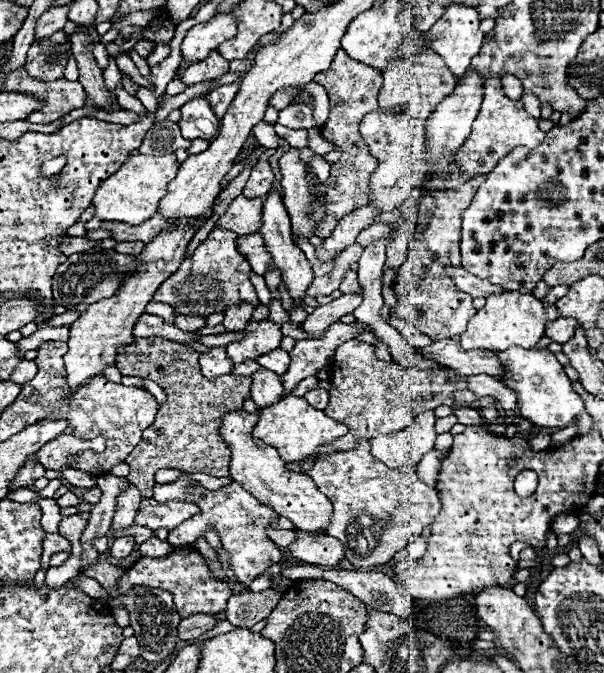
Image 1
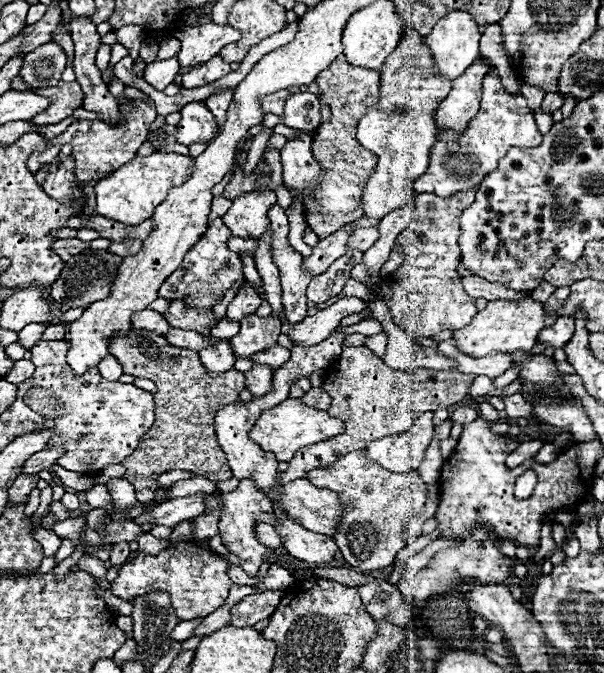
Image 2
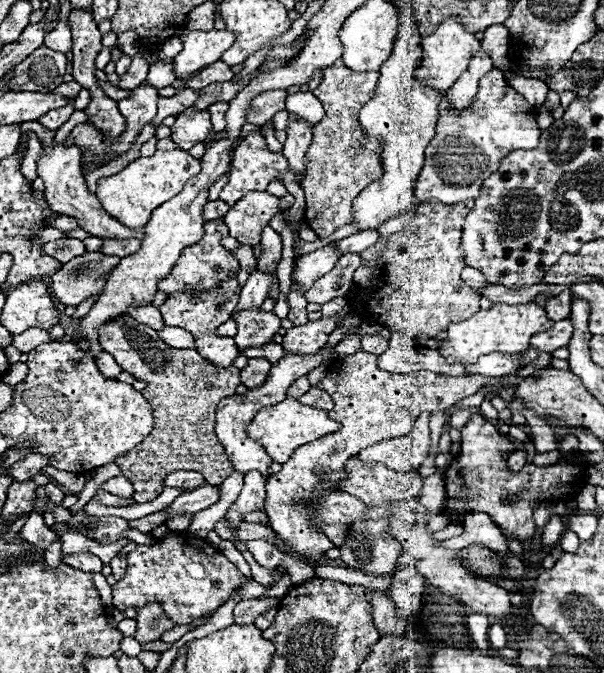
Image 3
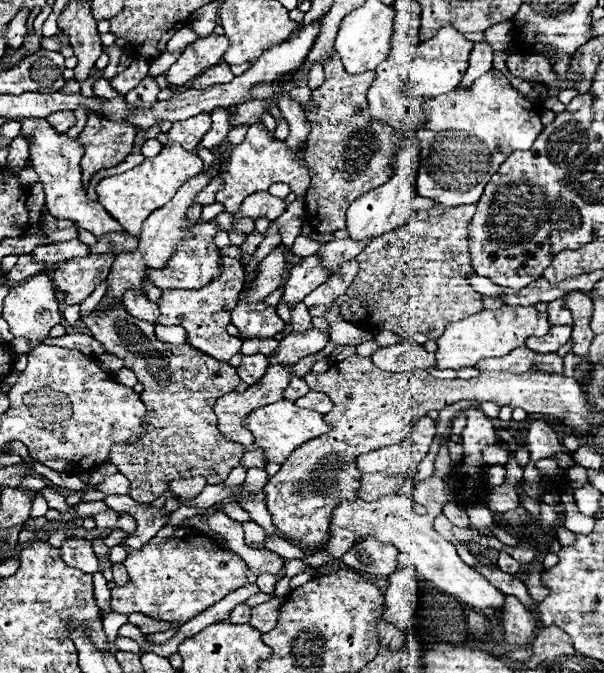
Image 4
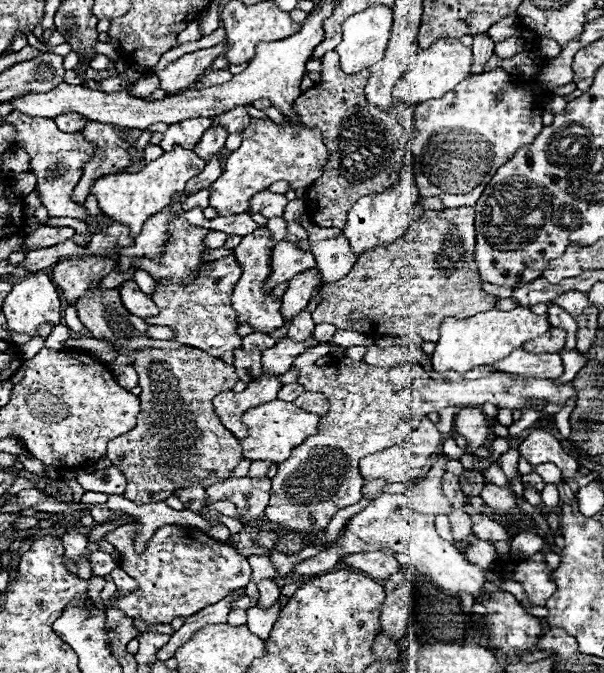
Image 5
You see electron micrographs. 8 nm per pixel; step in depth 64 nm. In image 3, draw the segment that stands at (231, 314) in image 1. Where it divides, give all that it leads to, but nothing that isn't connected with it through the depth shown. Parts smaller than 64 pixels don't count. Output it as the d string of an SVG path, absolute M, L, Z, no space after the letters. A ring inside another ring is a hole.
M256 268L250 274L248 282L240 290L240 300L238 300L236 310L242 310L242 308L260 308L264 298L268 298L268 294L272 290L272 282L274 282L272 274L266 274L266 272Z

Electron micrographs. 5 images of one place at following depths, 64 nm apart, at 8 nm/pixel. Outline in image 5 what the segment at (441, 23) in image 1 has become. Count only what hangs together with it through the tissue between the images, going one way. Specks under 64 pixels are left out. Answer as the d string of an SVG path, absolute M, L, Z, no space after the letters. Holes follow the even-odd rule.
M440 38L428 50L418 50L416 64L406 70L406 74L394 86L392 94L396 94L396 98L404 100L410 106L418 106L420 102L426 102L430 98L442 98L444 94L454 90L454 86L470 74L470 68L472 68L472 50L462 46L460 40L454 42L450 38Z

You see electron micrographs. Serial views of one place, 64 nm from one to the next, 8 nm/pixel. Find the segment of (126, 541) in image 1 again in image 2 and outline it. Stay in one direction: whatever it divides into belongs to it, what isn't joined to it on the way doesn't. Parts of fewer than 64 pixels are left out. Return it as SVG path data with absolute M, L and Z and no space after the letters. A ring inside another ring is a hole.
M120 542L120 544L114 544L112 548L112 556L110 556L110 562L112 566L122 566L126 562L126 558L130 556L130 548L128 548L128 542Z

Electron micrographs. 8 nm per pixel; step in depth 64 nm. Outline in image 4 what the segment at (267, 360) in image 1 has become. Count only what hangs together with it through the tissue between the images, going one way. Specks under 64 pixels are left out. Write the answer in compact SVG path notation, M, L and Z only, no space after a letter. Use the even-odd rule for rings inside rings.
M250 338L250 340L244 340L242 344L242 354L244 356L250 356L250 354L270 354L274 352L278 346L278 342L274 338Z

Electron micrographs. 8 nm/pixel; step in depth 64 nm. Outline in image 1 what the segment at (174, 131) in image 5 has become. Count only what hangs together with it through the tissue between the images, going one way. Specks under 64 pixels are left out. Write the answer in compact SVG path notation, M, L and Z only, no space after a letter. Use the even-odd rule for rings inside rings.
M194 98L190 102L186 102L182 108L182 124L180 130L182 130L182 136L186 140L212 140L216 138L218 134L218 128L220 128L220 122L218 118L214 116L210 104L206 98Z

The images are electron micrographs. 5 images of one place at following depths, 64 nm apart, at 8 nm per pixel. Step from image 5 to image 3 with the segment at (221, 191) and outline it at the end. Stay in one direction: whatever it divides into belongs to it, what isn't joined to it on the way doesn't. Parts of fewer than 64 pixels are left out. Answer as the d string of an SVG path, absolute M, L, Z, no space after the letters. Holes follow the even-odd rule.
M260 130L250 132L234 150L232 154L232 166L228 172L228 184L222 188L220 192L220 200L228 202L228 206L234 206L240 198L244 198L244 194L248 192L264 192L268 188L268 184L272 180L282 180L284 186L288 188L288 192L296 198L296 202L290 208L290 224L294 228L294 242L298 240L298 230L302 226L302 214L304 214L304 190L302 190L302 174L292 174L288 160L284 158L282 152L272 152L266 146L266 140L262 136Z

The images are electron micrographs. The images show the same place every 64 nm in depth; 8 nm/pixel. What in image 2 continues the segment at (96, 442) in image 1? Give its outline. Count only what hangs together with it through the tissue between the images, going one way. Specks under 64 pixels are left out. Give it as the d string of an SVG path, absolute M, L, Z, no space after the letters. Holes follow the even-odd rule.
M52 448L52 450L42 450L42 452L32 454L32 458L28 458L28 462L24 462L20 474L36 474L40 470L48 470L52 464L56 464L56 460L60 458L62 452L64 450Z

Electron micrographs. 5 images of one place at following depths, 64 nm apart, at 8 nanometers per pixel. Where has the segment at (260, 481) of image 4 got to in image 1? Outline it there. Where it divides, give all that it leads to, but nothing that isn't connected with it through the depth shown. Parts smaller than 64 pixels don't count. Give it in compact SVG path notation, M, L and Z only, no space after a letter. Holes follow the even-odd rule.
M184 474L182 478L178 478L172 484L156 484L154 486L154 498L160 502L188 500L188 502L196 502L200 506L200 514L188 518L188 522L182 522L180 526L176 526L176 530L170 530L168 542L172 546L196 542L198 538L204 536L204 530L208 528L208 524L212 524L216 528L216 532L220 534L222 546L230 554L232 570L236 572L236 576L242 584L250 584L260 572L264 572L270 566L280 562L280 556L282 556L280 548L266 536L266 528L270 528L270 520L278 516L270 506L264 506L258 498L254 498L238 482L232 482L214 492L204 490L202 486L196 486L192 492L186 492L188 484L190 484L190 474Z

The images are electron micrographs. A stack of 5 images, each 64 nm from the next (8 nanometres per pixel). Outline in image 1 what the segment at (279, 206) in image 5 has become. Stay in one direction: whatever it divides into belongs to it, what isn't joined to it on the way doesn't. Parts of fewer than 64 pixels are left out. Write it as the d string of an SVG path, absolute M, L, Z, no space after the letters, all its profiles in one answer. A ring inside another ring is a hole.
M268 194L262 198L246 198L246 196L236 196L226 210L226 214L218 220L218 226L236 232L238 236L248 236L260 232L262 226L262 208L266 202Z

